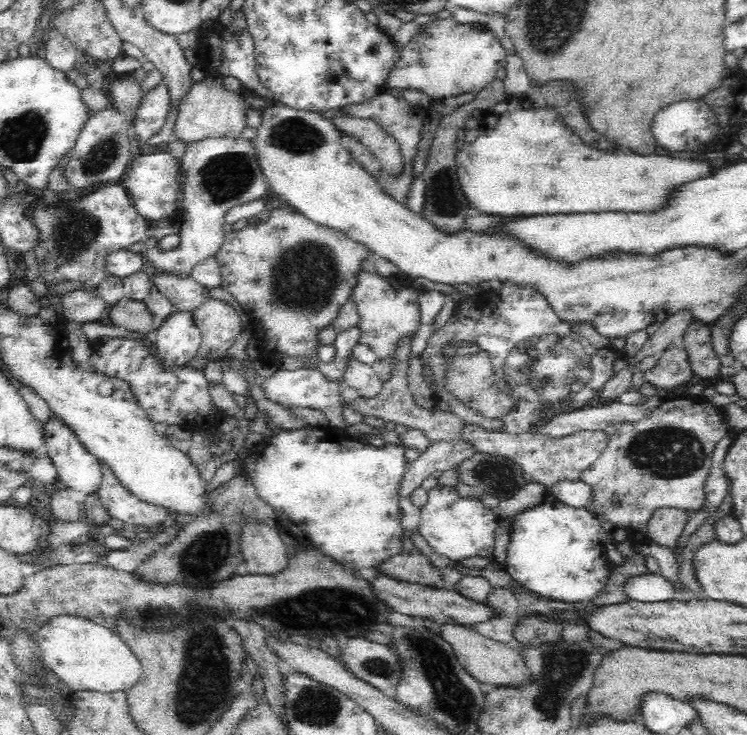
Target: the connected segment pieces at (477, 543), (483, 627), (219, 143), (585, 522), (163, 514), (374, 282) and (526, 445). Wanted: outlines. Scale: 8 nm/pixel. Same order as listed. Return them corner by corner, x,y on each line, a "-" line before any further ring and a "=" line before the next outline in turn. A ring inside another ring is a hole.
437,485
428,492
428,504
420,508
420,521
418,531
428,542
430,548
447,556
454,562
461,562
472,556
494,560
494,530
498,528
499,517
486,508
480,501
460,496
453,486
=
492,587
484,604
491,610
491,617
474,623
473,627
478,633
497,642
512,644
518,650
513,628
523,611
514,593
508,587
=
204,137
197,141
190,141
185,144
183,156
183,168
186,172
186,179
183,184
182,200
182,223
179,230
179,245
172,250
160,249
159,240
156,237
145,235
143,257
149,265
150,270
157,272
170,272
176,275
189,275
189,270
202,259
214,257
215,252
222,246
225,232
223,226
223,216
232,208
239,204
246,204
252,200
261,200
266,194
266,182
262,170
258,165
257,154
251,140
232,137
=
546,496
537,508
518,514
510,522
510,542
507,548
506,571
524,589
536,595
546,596
560,602
584,602
594,600
598,592
608,584
613,566
606,557
605,546
612,542
609,530
605,529
590,509
576,509
=
108,465
102,466
101,473
100,488
96,492
110,517
126,525
156,528
170,515
168,508
145,502
126,489
=
364,271
358,276
358,284
352,292
358,309
361,335
358,343
372,347
379,364
394,361
398,342
416,334
420,326
419,290
406,284
383,278
377,272
=
467,424
462,428
458,440
467,442
476,453
506,456
522,467
526,478
539,482
548,488
568,480
580,480
580,476
600,458
609,443
608,434
602,430
581,431
562,439
552,439
544,435
507,434
487,430
476,424

